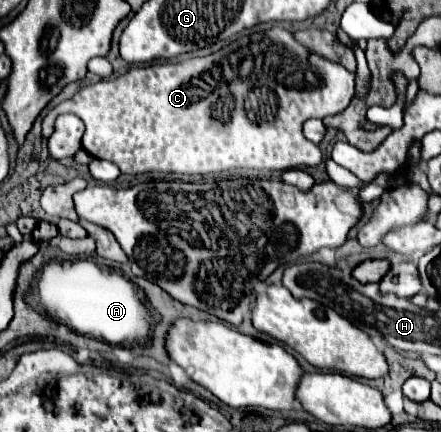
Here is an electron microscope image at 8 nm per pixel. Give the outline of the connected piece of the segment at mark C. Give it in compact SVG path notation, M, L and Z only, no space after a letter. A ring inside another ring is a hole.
M273 27L263 33L245 35L245 39L237 39L237 41L229 43L227 47L223 47L221 51L211 53L207 57L195 57L195 59L187 59L183 63L137 67L137 69L129 69L125 75L121 75L113 81L99 81L99 83L87 85L87 87L79 89L71 99L59 103L55 107L55 111L47 113L47 117L43 121L43 131L47 131L47 135L49 135L53 131L53 123L57 119L57 115L61 115L61 113L77 115L85 123L83 149L97 159L107 159L107 161L115 163L121 169L121 173L125 173L125 175L139 175L139 173L147 173L147 171L187 173L187 175L205 175L205 173L217 173L217 171L229 171L229 169L285 171L285 169L293 169L299 165L313 165L315 167L323 161L321 149L303 137L301 127L309 117L327 117L327 115L341 113L349 105L353 95L355 95L355 73L349 73L343 65L327 63L327 59L319 59L319 55L315 55L315 53L307 51L303 45L295 43L295 39L289 31L285 31L281 27ZM247 99L255 99L255 123L247 117L247 105L249 105Z

